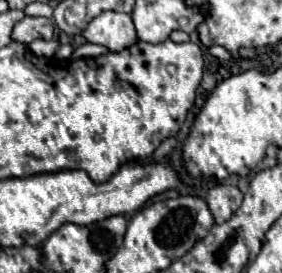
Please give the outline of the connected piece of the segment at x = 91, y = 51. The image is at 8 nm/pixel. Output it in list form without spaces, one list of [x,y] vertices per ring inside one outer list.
[[[85,43],[85,45],[81,45],[81,47],[77,47],[73,51],[73,57],[75,59],[81,59],[81,57],[97,57],[97,55],[103,55],[103,53],[107,53],[105,47],[93,45],[93,43]]]

